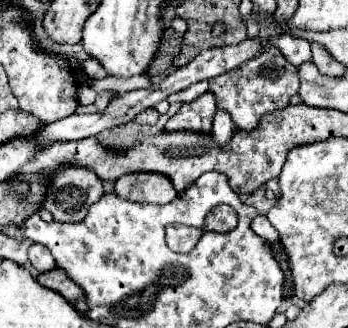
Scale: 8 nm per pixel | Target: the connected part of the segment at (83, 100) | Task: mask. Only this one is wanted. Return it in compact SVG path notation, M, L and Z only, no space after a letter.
M81 84L79 90L77 90L77 104L79 106L89 106L93 102L95 102L95 92L91 88L87 88L85 84Z

